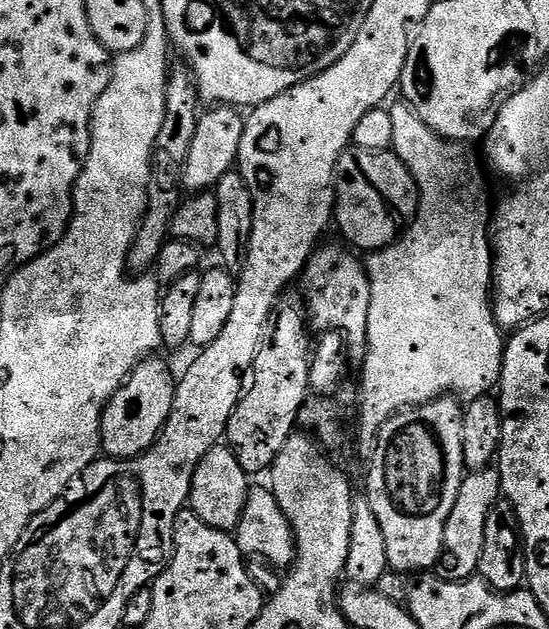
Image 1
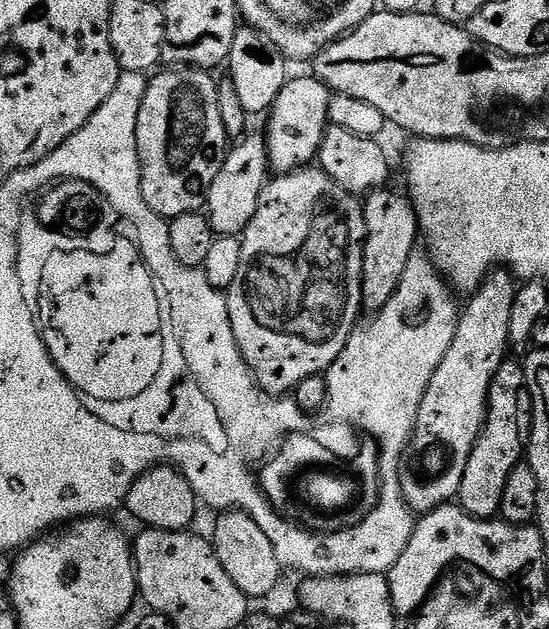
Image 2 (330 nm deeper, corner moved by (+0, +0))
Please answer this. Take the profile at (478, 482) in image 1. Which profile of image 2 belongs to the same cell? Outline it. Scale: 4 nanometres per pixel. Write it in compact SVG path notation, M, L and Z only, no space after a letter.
M512 358L505 359L504 365L498 370L498 374L494 374L494 378L490 382L488 415L484 417L484 428L466 462L466 474L462 474L462 486L458 497L460 507L465 508L471 516L477 516L480 520L491 520L499 513L502 490L506 490L506 478L510 478L516 465L521 463L526 444L522 436L520 440L520 396L522 400L525 388L523 363L515 364Z

